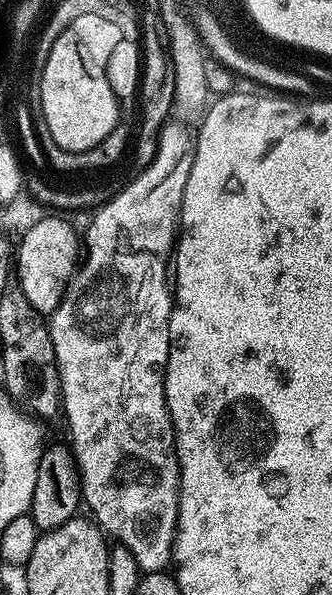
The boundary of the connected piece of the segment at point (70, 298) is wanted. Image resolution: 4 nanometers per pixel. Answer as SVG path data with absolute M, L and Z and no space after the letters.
M171 120L159 131L159 147L155 159L149 165L142 167L139 175L120 192L116 198L100 205L90 215L91 223L85 234L85 257L78 267L77 273L67 286L59 307L49 316L49 329L52 336L55 366L58 370L59 391L61 395L61 414L67 417L67 426L71 429L70 449L75 456L75 465L79 467L79 484L81 498L91 511L94 519L104 535L110 536L115 542L125 544L129 552L137 560L140 571L166 571L173 562L173 547L175 545L175 525L179 511L179 461L175 455L175 429L171 424L171 417L167 412L165 388L163 387L163 373L167 367L169 356L169 320L173 294L169 289L169 259L173 254L173 247L177 241L177 227L179 225L179 209L183 203L185 180L189 180L189 172L193 168L195 155L196 135L191 134L181 123Z

